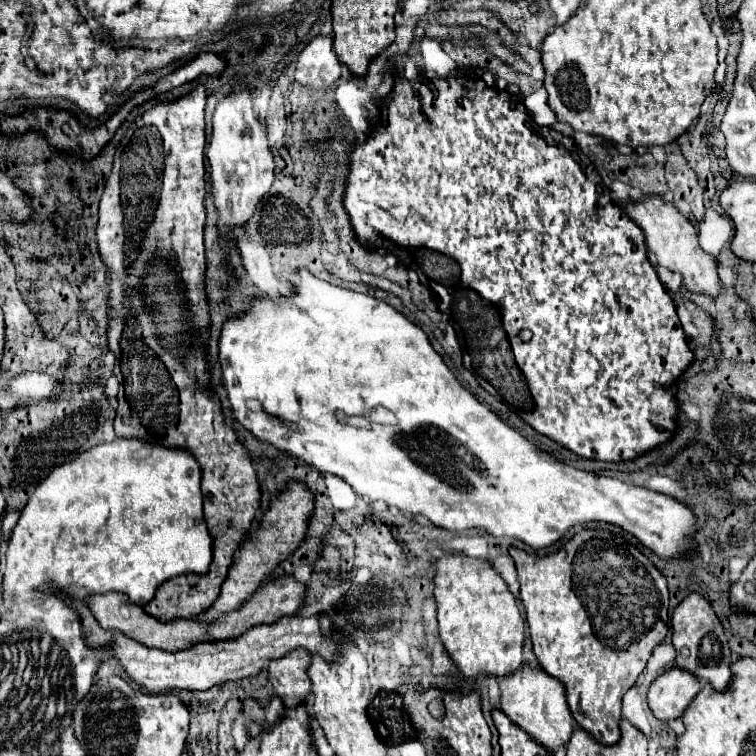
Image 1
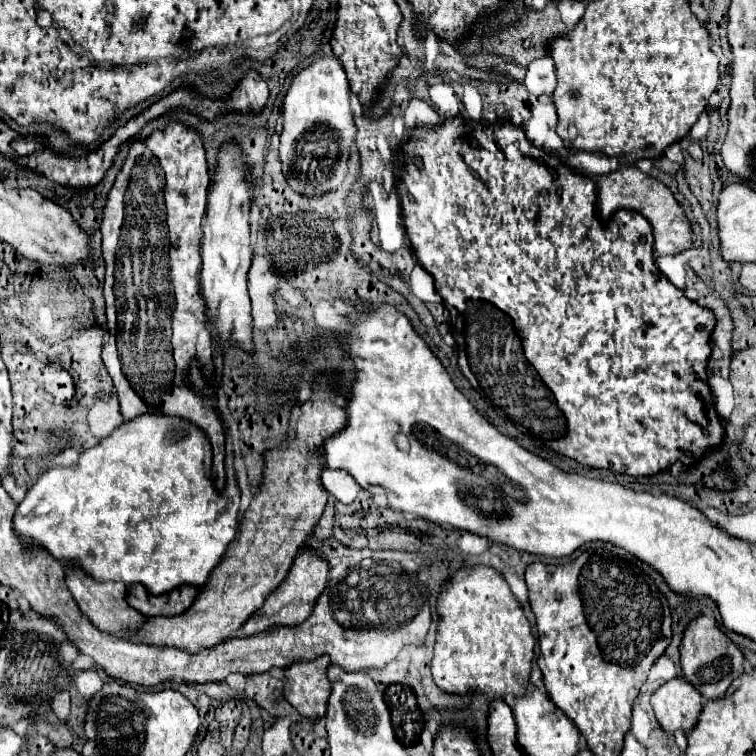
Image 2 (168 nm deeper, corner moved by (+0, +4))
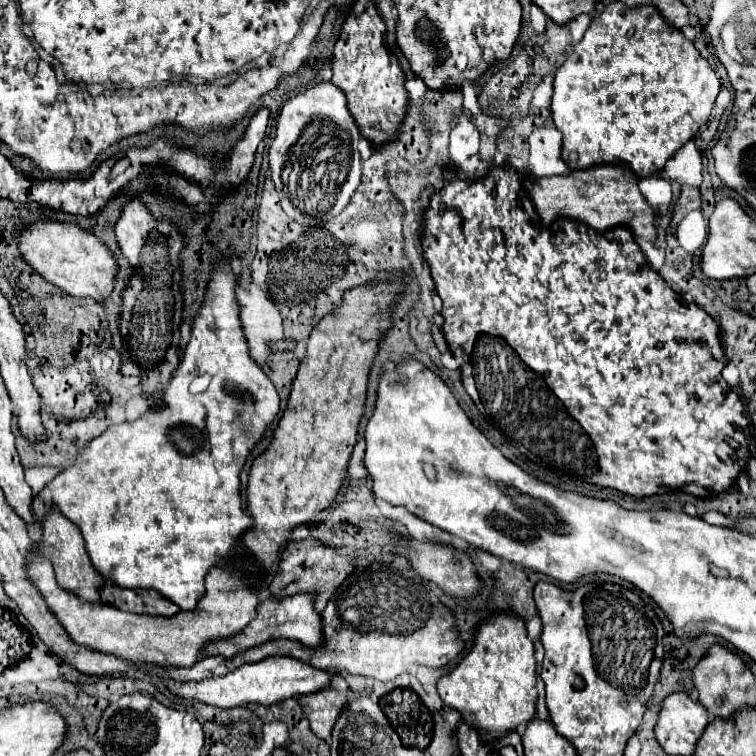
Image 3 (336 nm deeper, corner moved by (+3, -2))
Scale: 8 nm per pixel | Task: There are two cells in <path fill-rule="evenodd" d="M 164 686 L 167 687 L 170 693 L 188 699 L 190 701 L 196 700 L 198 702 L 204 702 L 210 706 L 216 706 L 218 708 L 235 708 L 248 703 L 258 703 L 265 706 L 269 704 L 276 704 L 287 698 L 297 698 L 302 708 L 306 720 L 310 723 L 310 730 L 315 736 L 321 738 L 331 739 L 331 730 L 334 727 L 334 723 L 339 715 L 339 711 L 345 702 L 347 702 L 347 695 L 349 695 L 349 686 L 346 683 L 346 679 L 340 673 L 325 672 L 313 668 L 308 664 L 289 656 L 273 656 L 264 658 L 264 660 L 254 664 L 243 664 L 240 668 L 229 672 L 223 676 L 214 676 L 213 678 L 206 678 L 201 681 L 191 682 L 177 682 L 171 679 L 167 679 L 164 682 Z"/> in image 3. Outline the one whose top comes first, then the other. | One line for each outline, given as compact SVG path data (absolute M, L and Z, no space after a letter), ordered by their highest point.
M273 656L254 664L243 664L240 668L223 676L214 676L201 681L177 682L167 679L164 686L170 693L188 699L204 702L218 708L235 708L248 703L258 703L265 706L276 704L287 698L302 694L316 693L328 687L331 672L313 668L308 664L289 656Z
M333 673L327 688L316 693L295 696L300 703L302 713L310 723L310 730L315 736L331 739L331 730L339 711L349 695L349 686L340 673Z

